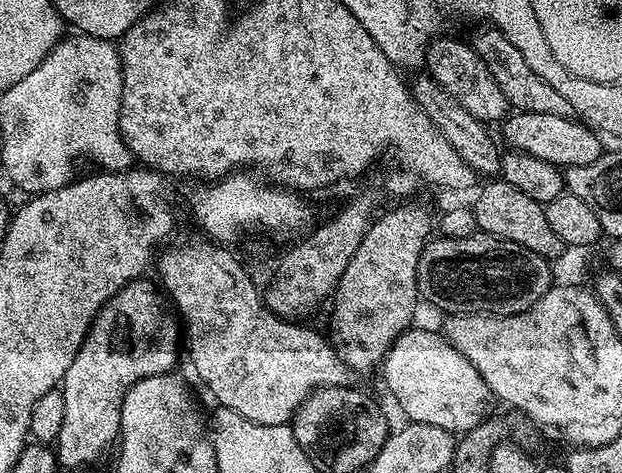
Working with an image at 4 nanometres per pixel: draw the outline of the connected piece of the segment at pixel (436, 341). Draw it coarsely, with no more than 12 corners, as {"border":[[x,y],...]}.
{"border":[[405,330],[380,367],[410,422],[455,436],[494,393],[441,333]]}

